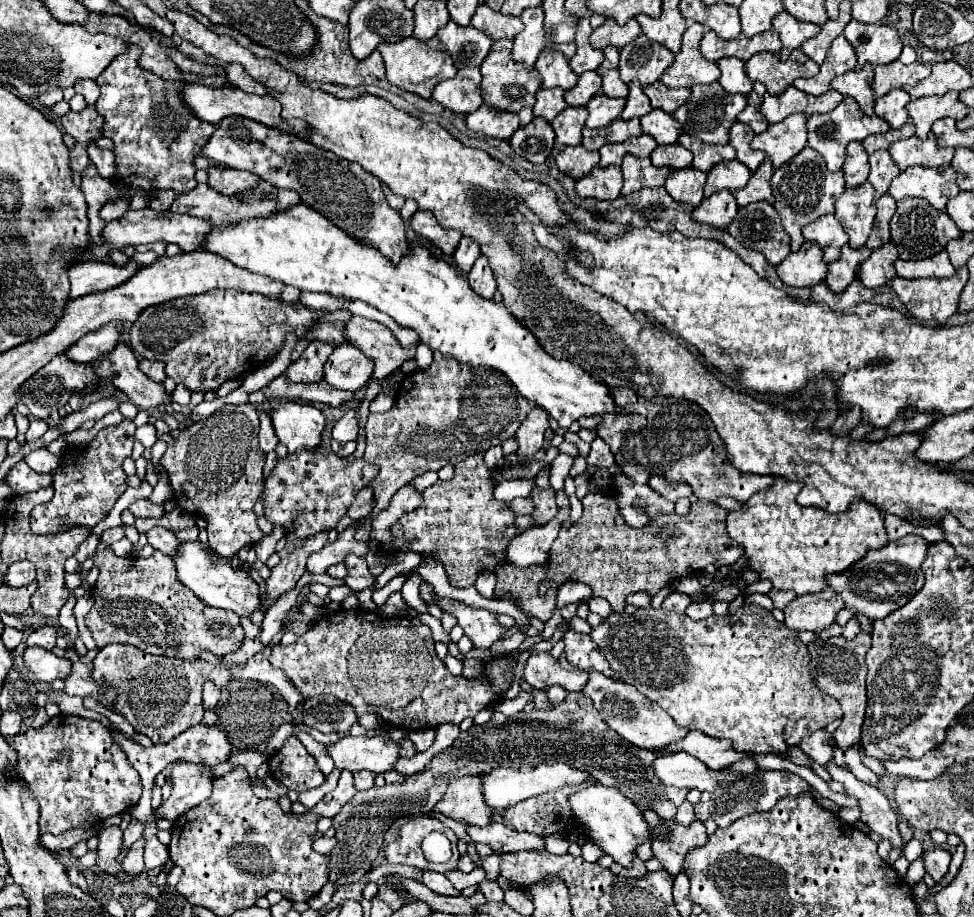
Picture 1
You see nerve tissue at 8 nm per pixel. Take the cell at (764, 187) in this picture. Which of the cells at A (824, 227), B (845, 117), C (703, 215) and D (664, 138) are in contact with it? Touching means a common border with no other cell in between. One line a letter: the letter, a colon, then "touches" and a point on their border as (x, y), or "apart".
A: apart
B: apart
C: touches (736, 199)
D: apart

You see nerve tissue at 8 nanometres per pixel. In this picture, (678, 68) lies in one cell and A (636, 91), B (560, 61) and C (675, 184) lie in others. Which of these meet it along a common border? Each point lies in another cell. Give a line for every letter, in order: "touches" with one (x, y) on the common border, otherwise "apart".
A: apart
B: apart
C: apart

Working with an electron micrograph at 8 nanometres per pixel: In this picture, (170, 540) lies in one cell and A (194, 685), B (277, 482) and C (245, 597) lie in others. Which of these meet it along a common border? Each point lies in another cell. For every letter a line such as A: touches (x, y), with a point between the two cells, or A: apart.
A: apart
B: apart
C: touches (177, 549)

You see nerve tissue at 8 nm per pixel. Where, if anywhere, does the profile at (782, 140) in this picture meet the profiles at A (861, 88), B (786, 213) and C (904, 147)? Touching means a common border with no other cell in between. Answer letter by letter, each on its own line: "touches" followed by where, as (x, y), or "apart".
A: apart
B: touches (790, 158)
C: apart

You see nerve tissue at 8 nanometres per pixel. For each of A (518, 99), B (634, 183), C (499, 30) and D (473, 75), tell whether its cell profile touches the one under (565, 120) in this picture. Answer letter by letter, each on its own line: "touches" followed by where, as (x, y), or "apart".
A: apart
B: apart
C: apart
D: apart

